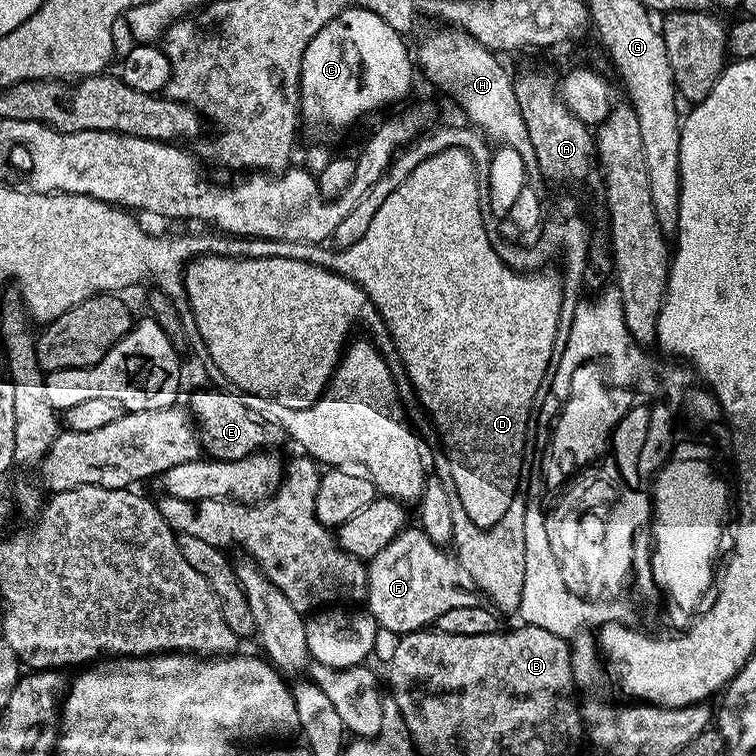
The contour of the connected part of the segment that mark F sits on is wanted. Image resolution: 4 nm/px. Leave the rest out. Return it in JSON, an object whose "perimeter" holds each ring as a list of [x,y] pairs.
{"perimeter":[[[418,526],[405,527],[368,565],[366,608],[386,633],[407,634],[435,625],[446,610],[478,603],[478,589],[470,574],[447,547],[430,542]]]}

